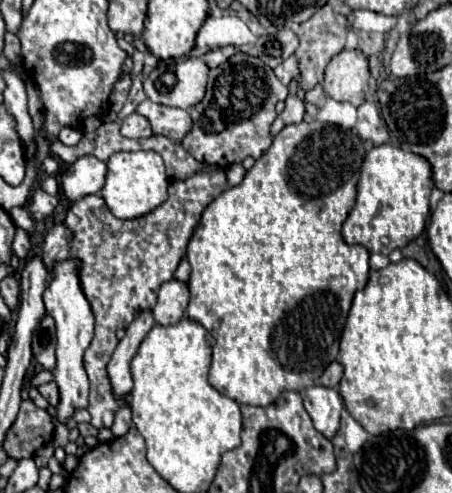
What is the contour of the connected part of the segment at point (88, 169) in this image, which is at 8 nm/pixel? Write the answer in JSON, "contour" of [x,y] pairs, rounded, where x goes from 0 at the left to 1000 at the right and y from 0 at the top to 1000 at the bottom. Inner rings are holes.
{"contour":[[[208,314],[177,318],[168,331],[150,335],[137,347],[133,371],[155,408],[173,408],[190,396],[217,391],[235,367],[235,331],[212,323]]]}

